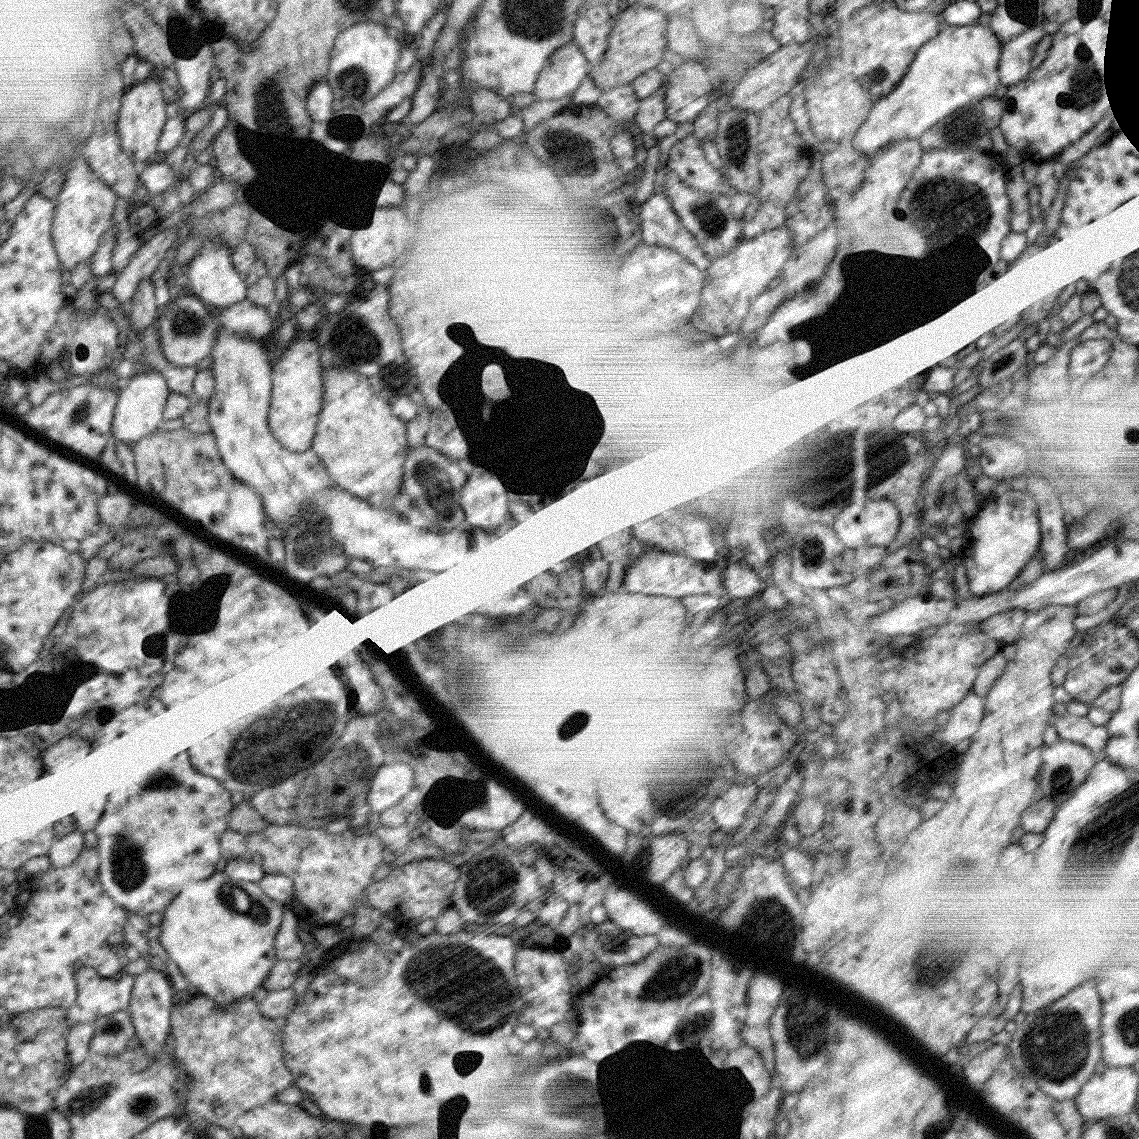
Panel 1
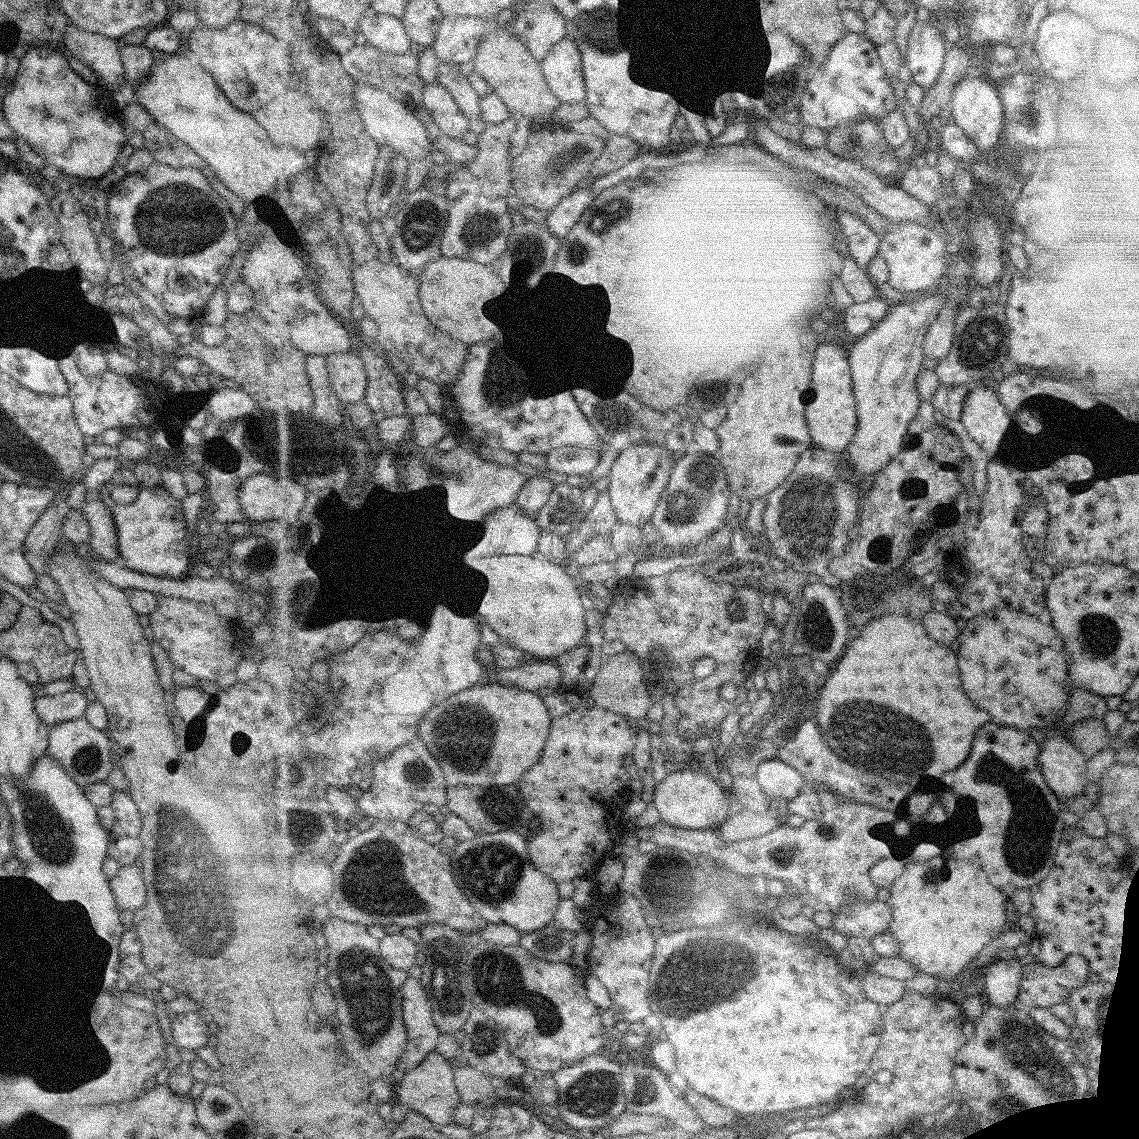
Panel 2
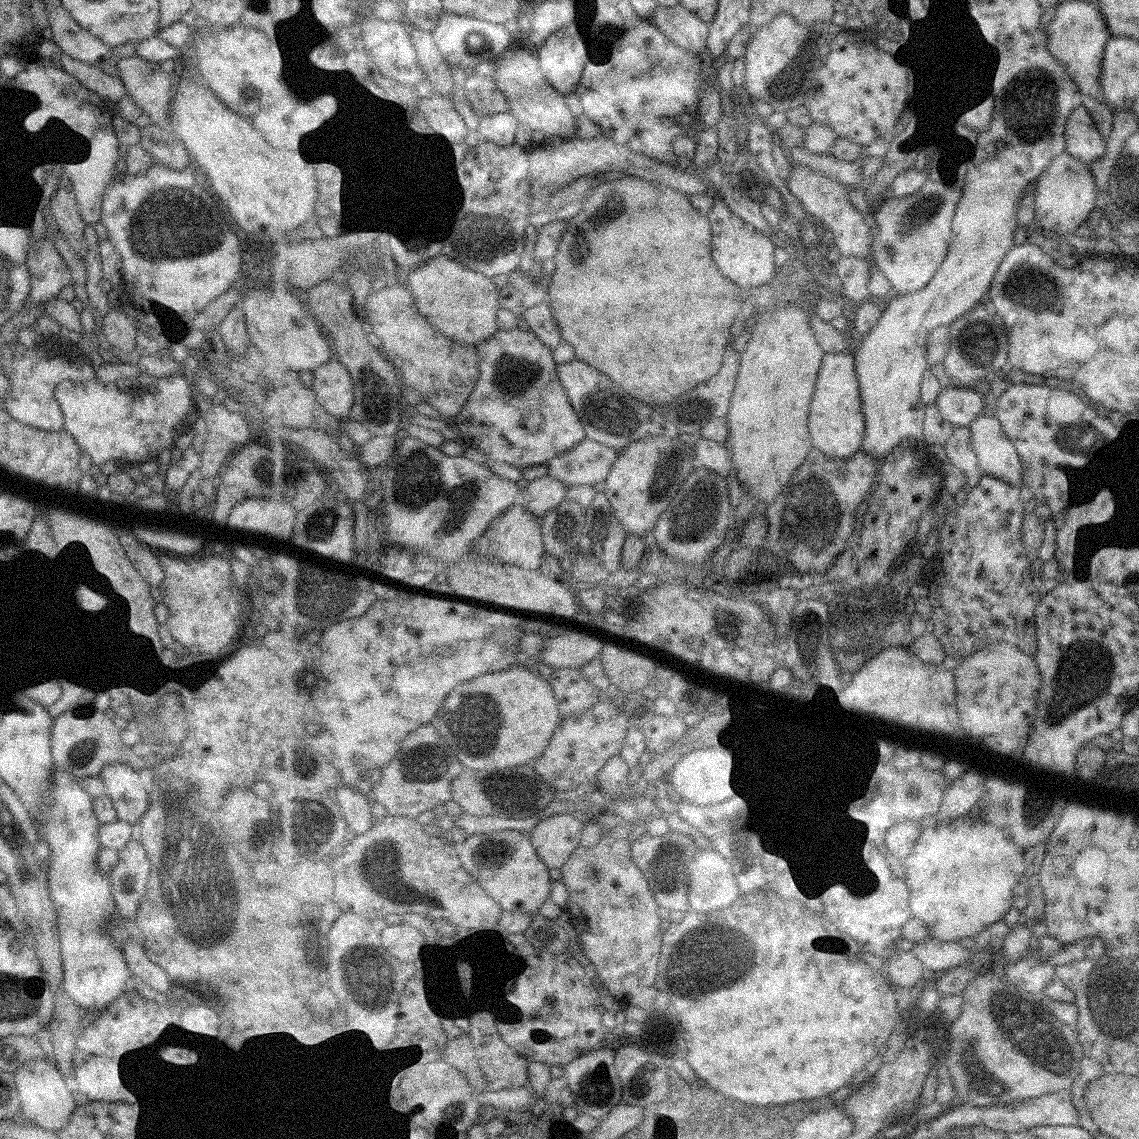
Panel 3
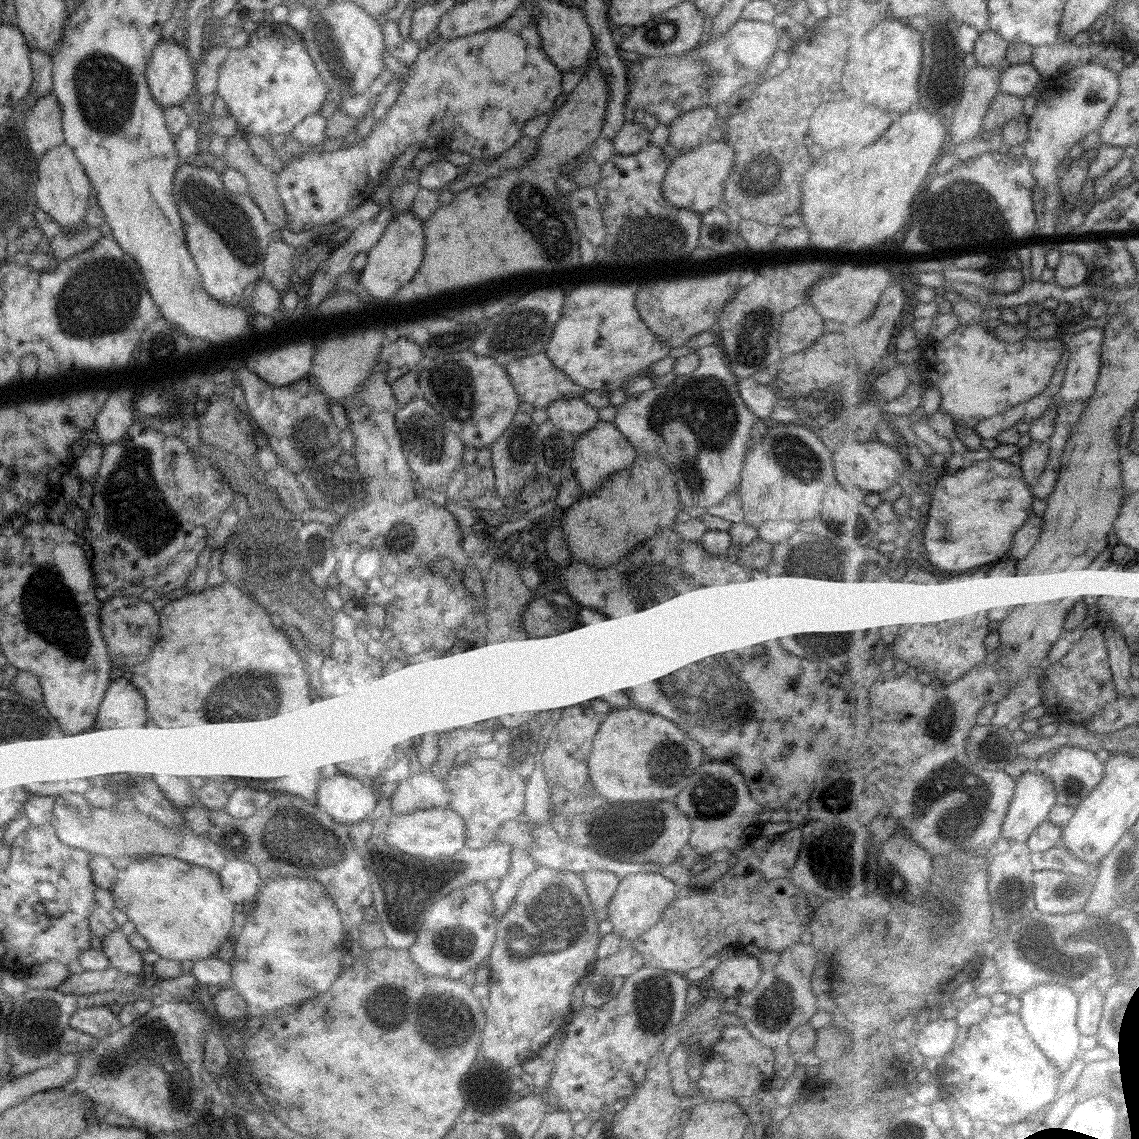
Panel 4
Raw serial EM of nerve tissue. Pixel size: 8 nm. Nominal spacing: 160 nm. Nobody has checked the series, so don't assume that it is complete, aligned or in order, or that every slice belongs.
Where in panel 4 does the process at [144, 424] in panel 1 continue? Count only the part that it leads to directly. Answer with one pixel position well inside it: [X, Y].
[117, 414]

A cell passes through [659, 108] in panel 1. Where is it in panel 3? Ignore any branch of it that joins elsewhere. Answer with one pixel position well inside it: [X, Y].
[438, 72]

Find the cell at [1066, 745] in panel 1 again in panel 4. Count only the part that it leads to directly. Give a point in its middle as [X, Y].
[1075, 771]

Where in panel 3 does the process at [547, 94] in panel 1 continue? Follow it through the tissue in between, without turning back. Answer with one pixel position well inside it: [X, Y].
[563, 57]

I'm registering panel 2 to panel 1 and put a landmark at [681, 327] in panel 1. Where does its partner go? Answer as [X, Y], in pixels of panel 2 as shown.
[440, 341]

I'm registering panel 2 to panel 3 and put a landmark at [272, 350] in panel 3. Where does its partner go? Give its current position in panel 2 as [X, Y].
[276, 337]

